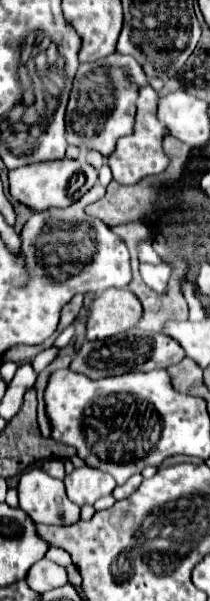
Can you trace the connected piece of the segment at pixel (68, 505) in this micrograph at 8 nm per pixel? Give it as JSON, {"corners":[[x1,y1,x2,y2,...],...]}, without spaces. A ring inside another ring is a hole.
{"corners":[[40,466,26,470,18,482,20,508,38,524,74,524,80,520,80,506,70,502,64,482,48,476]]}

